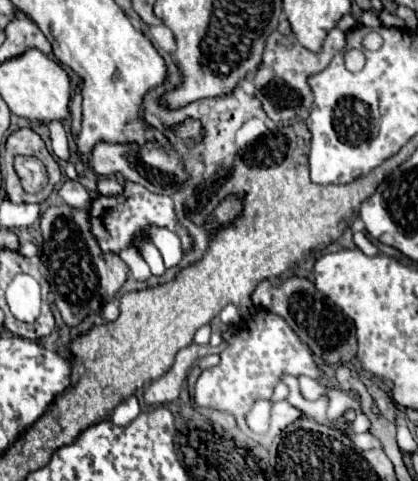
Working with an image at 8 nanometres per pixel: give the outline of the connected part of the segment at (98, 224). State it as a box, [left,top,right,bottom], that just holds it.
[89,180,193,254]

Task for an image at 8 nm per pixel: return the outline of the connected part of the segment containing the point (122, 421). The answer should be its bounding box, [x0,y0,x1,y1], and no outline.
[111,396,139,426]

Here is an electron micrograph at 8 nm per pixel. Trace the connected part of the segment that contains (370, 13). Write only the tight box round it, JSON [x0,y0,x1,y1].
[359,10,383,28]

